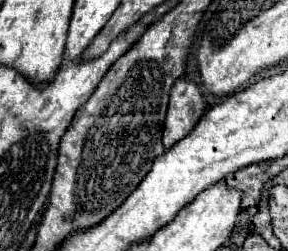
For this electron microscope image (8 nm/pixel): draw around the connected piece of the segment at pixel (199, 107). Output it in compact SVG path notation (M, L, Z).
M179 79L171 91L167 121L163 129L165 149L171 149L177 141L181 141L199 123L205 111L207 103L197 85L189 79Z

